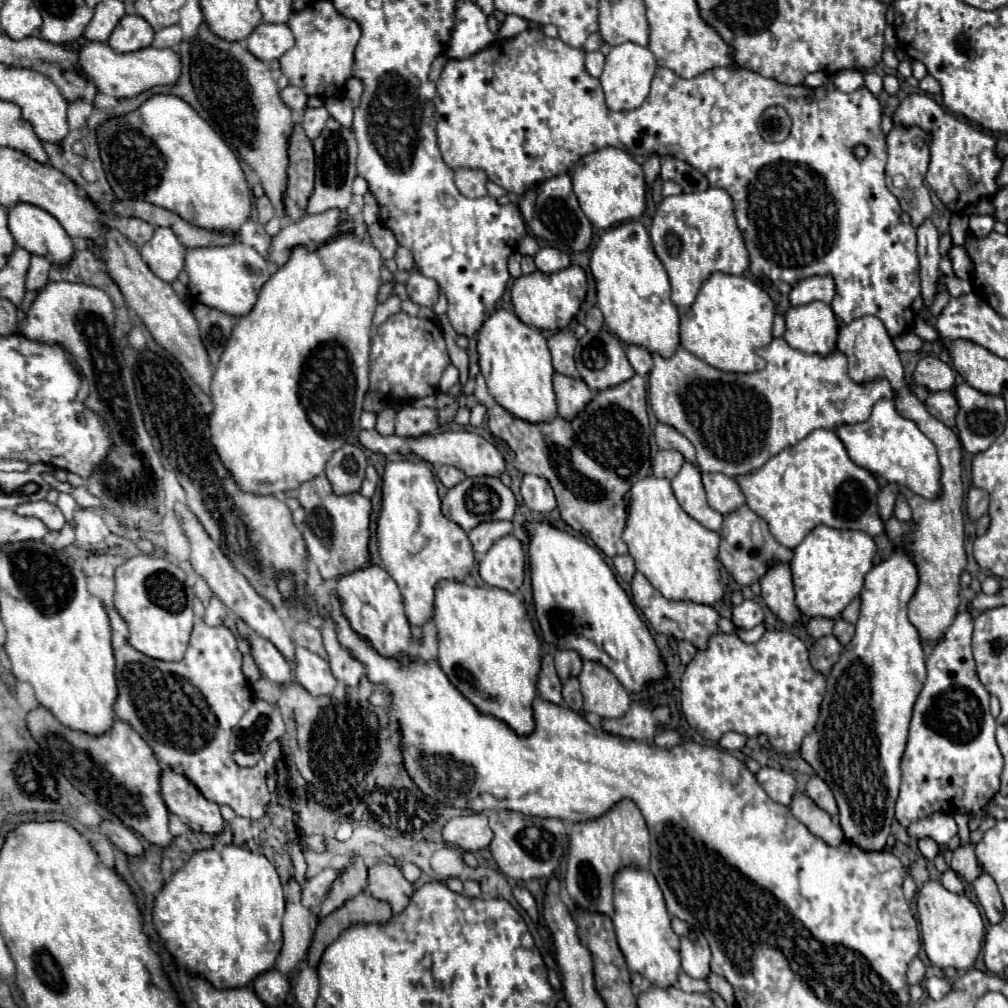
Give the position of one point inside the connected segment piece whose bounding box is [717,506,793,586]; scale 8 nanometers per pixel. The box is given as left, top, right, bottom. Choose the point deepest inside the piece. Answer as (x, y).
(747, 550)

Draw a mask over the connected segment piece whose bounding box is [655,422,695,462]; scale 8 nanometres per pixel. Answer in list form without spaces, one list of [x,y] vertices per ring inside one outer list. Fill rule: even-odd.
[[[657,422],[655,426],[655,440],[661,450],[679,450],[687,462],[695,462],[695,448],[693,444],[677,432],[673,426],[667,426],[663,422]]]

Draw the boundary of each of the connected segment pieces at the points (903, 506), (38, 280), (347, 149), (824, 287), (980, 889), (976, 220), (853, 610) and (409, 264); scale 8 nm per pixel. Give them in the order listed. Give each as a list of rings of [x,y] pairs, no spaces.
[[[899,496],[899,498],[897,498],[895,518],[897,518],[897,520],[903,520],[903,522],[911,520],[911,508],[909,508],[909,504],[907,504],[907,496]]]
[[[33,254],[31,266],[29,266],[29,272],[27,272],[27,290],[39,290],[41,286],[45,286],[49,268],[51,268],[51,262],[45,256]]]
[[[329,118],[327,126],[323,128],[323,134],[319,134],[319,138],[313,140],[313,148],[315,148],[317,170],[315,170],[315,188],[309,198],[307,212],[327,212],[331,208],[337,208],[337,210],[347,208],[351,202],[351,184],[353,184],[353,178],[357,176],[355,172],[357,140],[353,136],[353,130]]]
[[[811,276],[799,282],[791,292],[789,292],[789,304],[791,306],[803,306],[815,300],[821,300],[825,304],[831,304],[835,296],[835,284],[831,276]]]
[[[981,872],[973,880],[973,890],[975,890],[975,894],[977,894],[989,922],[997,924],[1003,918],[1003,902],[1001,902],[1001,894],[999,894],[993,878],[987,872]]]
[[[973,214],[973,216],[969,218],[969,230],[971,230],[971,234],[975,234],[977,238],[983,238],[983,236],[991,234],[993,224],[995,224],[995,218],[993,218],[993,216]]]
[[[859,598],[851,600],[851,604],[841,612],[841,618],[843,618],[845,622],[855,624],[855,622],[857,622],[857,618],[859,618],[859,604],[861,604],[861,600],[859,600]]]
[[[403,246],[397,248],[395,262],[397,262],[399,270],[413,270],[413,254],[407,248],[403,248]]]

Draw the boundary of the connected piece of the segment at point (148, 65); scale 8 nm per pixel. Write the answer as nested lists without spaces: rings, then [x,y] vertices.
[[[85,42],[79,48],[79,68],[87,74],[87,78],[91,78],[91,82],[95,82],[99,92],[115,98],[131,98],[153,86],[175,84],[181,76],[181,60],[173,50],[157,50],[149,46],[143,50],[119,54],[105,42]]]

